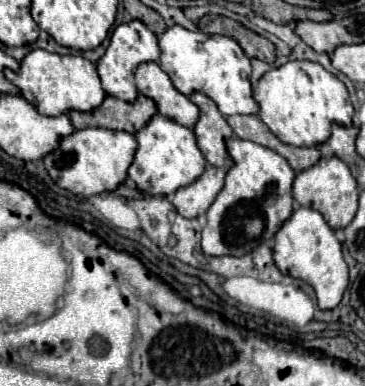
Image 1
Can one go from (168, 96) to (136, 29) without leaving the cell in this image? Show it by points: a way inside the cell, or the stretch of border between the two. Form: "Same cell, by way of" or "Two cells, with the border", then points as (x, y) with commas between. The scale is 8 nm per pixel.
Two cells, with the border (138, 93), (137, 85), (135, 84), (135, 70), (145, 62), (156, 62)

